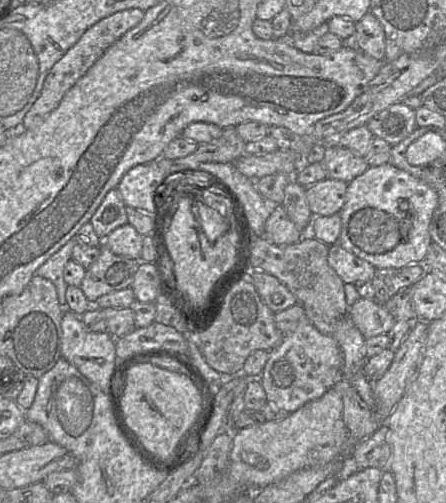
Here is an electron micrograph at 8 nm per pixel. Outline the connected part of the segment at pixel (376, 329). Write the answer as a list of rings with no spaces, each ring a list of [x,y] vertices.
[[[362,297],[349,307],[348,317],[366,340],[387,334],[396,322],[383,305],[376,300]]]

